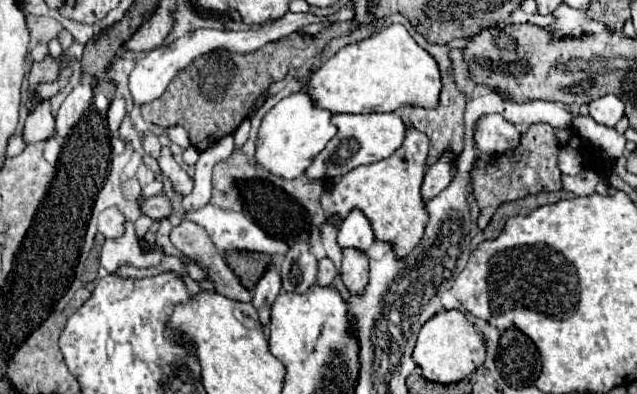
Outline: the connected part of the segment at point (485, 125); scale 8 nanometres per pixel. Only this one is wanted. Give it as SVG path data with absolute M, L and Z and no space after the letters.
M485 115L477 121L475 143L483 155L509 155L521 143L521 133L505 117Z

